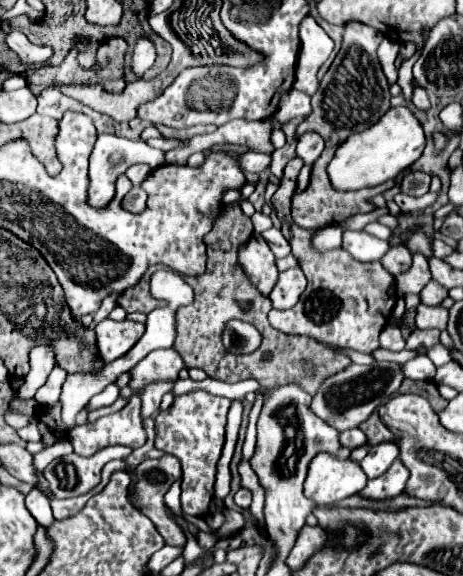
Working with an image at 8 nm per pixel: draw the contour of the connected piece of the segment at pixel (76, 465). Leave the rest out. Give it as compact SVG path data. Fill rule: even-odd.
M110 446L102 452L96 452L90 458L82 458L78 454L68 454L64 458L54 460L46 466L44 476L50 482L50 490L56 498L72 498L90 492L100 484L102 466L116 458L128 458L132 450L126 446Z

